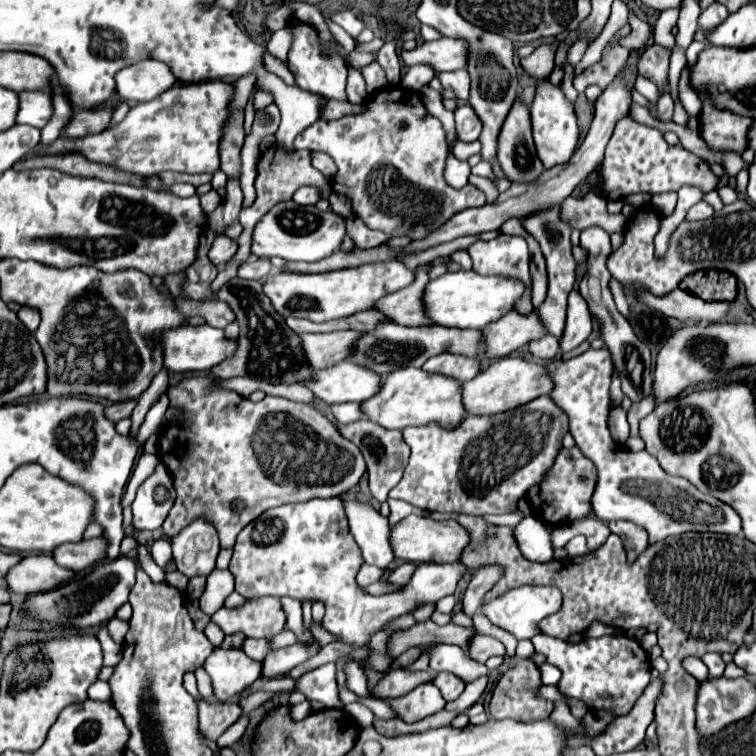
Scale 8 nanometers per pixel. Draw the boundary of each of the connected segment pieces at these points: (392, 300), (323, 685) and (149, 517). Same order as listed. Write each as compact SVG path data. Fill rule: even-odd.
M419 266L413 286L405 286L403 290L397 290L393 294L387 294L387 298L381 298L379 306L373 306L375 310L387 314L393 322L407 324L407 326L417 326L417 324L431 324L429 318L425 316L423 310L423 290L425 284L429 282L429 266Z
M325 664L321 668L315 668L301 678L297 678L295 688L289 692L301 692L307 700L319 700L325 704L325 708L343 708L337 698L337 670L335 664Z
M159 462L153 474L137 488L137 498L131 504L133 508L133 528L137 530L157 530L167 518L175 502L175 488L167 466Z

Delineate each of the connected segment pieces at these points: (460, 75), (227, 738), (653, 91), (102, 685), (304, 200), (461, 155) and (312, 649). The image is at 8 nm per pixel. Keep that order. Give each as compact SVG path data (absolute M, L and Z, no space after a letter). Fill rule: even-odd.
M453 70L453 72L437 72L435 74L443 88L451 88L459 100L469 98L469 74L467 70Z
M243 714L243 716L239 718L239 722L235 722L235 724L217 740L217 746L219 746L219 748L221 748L221 746L233 746L233 744L245 734L247 724L249 724L249 716Z
M637 76L633 88L635 88L641 96L645 96L649 102L657 102L657 100L659 100L659 90L657 90L657 86L655 86L651 80L643 78L643 76Z
M97 680L97 682L93 682L93 684L89 686L87 696L89 696L91 700L111 700L111 688L109 688L107 682Z
M307 186L307 188L299 188L297 194L293 196L295 202L303 204L317 204L319 202L319 190L315 186Z
M455 140L453 152L455 152L455 156L457 156L459 160L467 160L467 158L473 156L473 154L481 154L481 144L479 144L479 142L465 144L465 142L461 142L461 140Z
M319 644L307 646L287 646L283 650L275 650L273 654L263 660L263 676L275 676L279 672L289 672L293 666L305 662L307 658L315 656L319 652Z

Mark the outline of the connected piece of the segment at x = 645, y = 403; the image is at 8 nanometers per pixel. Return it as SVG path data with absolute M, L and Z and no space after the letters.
M653 394L643 398L641 402L633 404L631 410L629 410L629 426L631 426L631 436L639 436L639 422L641 418L645 418L651 410L655 408L655 400L653 400Z

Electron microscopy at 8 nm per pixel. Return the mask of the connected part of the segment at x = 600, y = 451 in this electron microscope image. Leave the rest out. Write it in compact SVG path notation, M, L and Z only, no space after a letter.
M589 348L587 352L569 360L555 358L547 364L547 372L551 374L553 382L551 400L567 414L569 432L573 434L575 444L583 450L583 454L587 454L587 458L593 460L593 464L599 470L599 480L591 504L593 514L601 522L611 520L635 522L637 526L647 530L649 544L689 530L741 534L741 518L731 506L719 502L717 498L701 494L685 478L667 474L659 466L657 458L647 454L647 450L641 452L625 450L625 446L617 444L609 436L607 416L611 408L609 386L613 364L607 348L601 350Z

